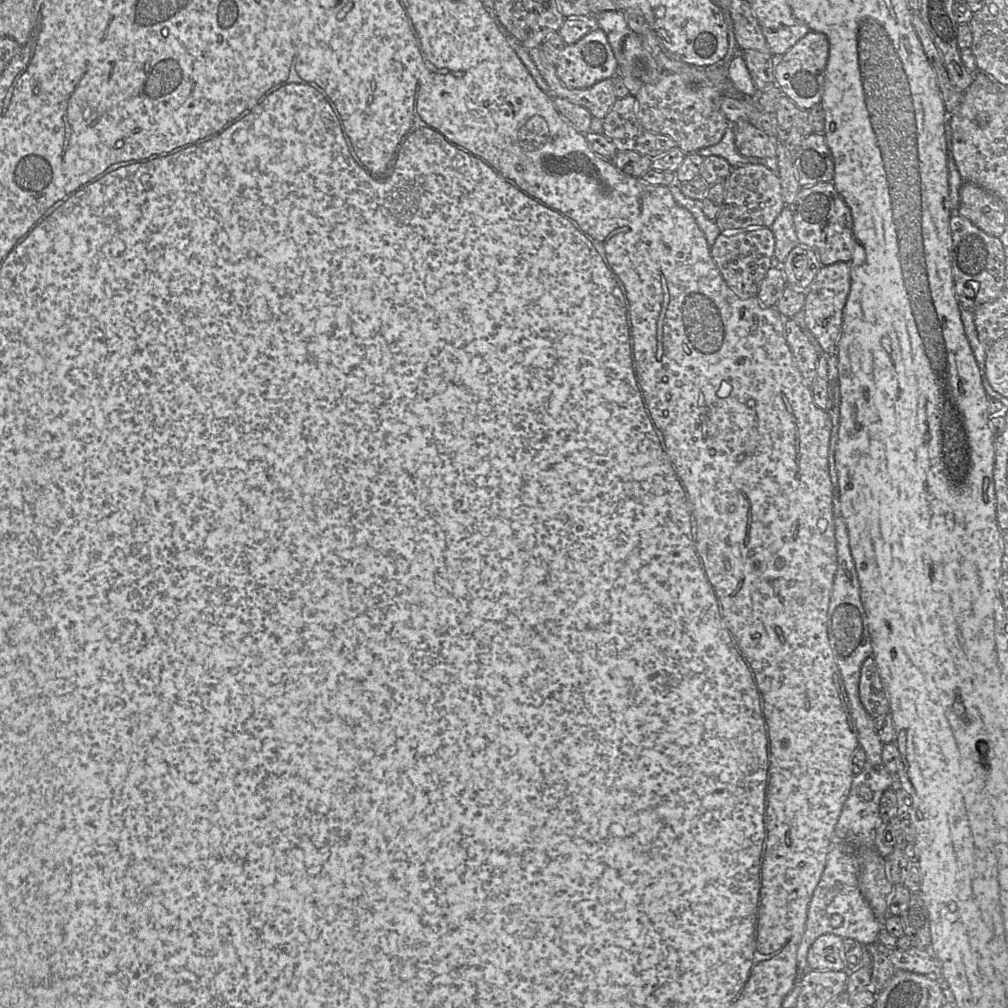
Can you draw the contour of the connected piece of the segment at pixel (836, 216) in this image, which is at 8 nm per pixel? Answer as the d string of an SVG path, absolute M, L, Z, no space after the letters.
M822 182L801 187L790 206L799 244L813 249L823 266L850 263L856 247L851 210L833 183Z

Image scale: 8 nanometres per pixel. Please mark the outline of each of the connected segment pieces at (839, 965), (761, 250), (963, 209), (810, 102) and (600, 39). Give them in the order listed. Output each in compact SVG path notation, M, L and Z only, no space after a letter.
M833 933L819 936L808 950L807 964L812 970L846 970L843 938Z
M751 227L736 234L720 234L710 251L726 283L743 298L756 296L767 272L774 266L779 267L774 258L775 236L767 227Z
M963 181L959 188L959 213L986 234L1003 239L1007 230L1007 205L985 189Z
M808 32L783 56L776 60L774 69L776 85L800 109L810 110L821 104L826 85L829 41L826 35Z
M595 28L579 41L565 45L555 65L556 74L569 89L585 89L604 79L613 78L619 69L607 36L600 28Z

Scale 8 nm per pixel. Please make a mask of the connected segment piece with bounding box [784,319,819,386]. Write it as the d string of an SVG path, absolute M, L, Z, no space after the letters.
M794 319L785 320L784 335L796 366L809 386L816 377L819 354Z

